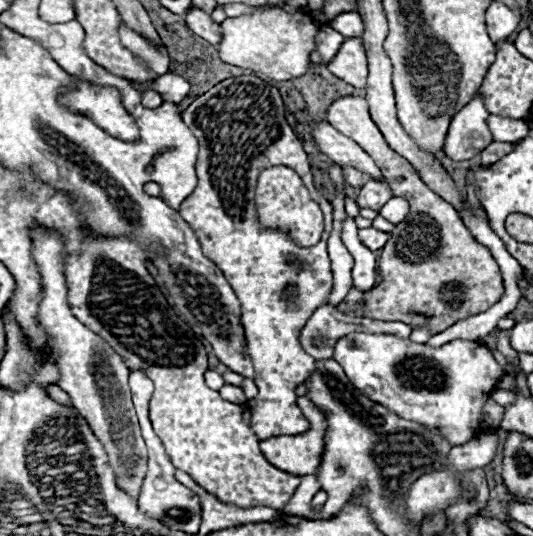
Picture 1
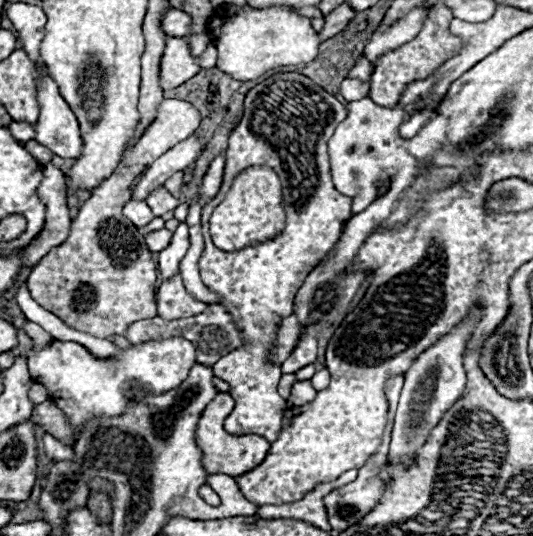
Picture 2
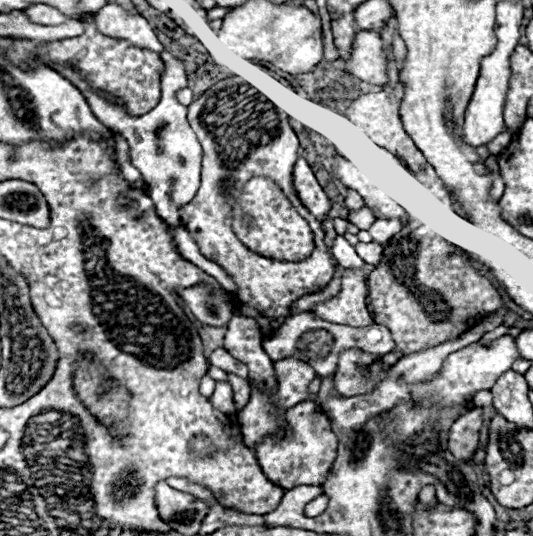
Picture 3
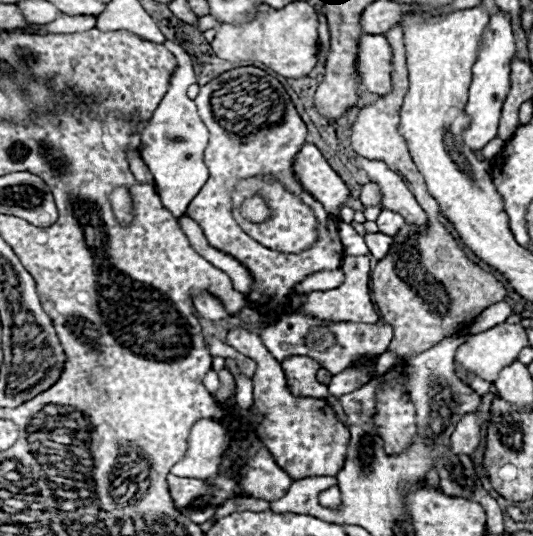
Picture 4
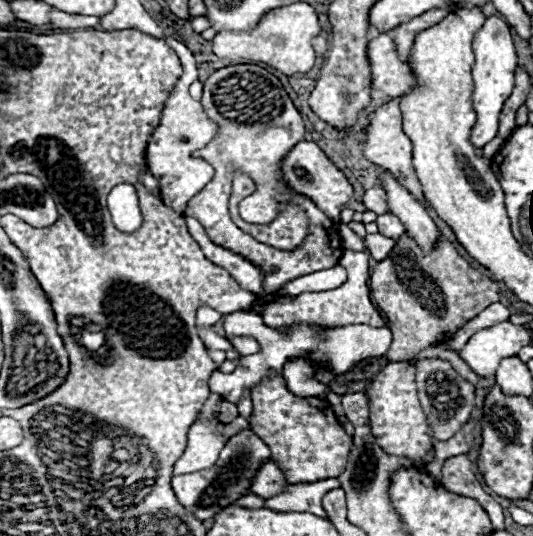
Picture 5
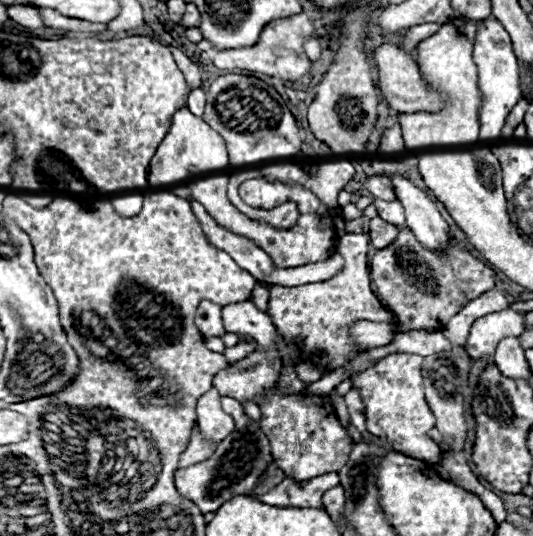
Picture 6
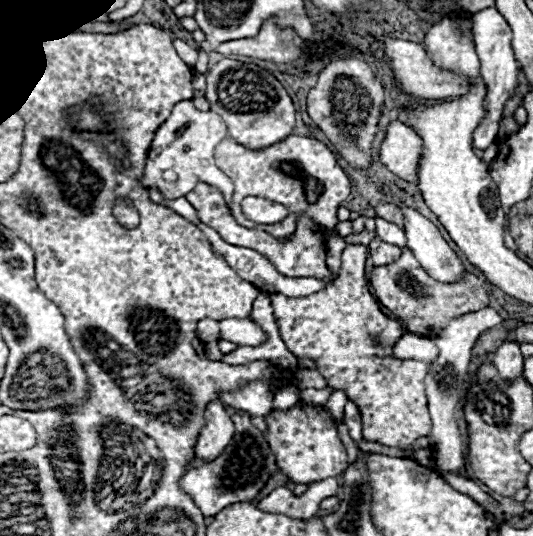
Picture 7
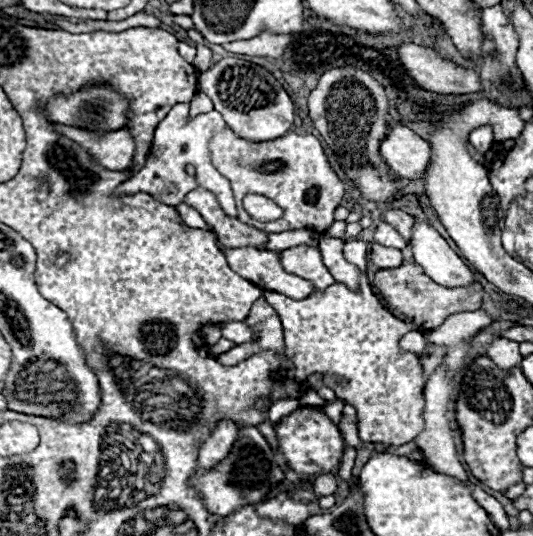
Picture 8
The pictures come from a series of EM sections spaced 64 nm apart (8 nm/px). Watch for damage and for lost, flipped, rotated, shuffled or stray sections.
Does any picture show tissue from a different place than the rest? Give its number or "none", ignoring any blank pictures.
none

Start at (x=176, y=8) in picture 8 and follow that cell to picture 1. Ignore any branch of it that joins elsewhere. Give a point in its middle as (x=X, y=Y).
(x=203, y=0)

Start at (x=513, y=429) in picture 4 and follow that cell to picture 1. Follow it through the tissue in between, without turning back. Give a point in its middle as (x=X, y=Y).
(x=526, y=466)

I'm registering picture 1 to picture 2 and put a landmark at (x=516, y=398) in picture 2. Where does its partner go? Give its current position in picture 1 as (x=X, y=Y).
(x=16, y=398)

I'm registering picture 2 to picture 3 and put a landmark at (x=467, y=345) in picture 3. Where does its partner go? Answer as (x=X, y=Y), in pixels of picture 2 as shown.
(x=59, y=337)

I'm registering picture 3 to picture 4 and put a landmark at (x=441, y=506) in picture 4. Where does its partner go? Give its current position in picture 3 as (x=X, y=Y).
(x=436, y=512)

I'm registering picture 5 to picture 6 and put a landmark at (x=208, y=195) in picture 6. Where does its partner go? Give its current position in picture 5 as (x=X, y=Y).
(x=208, y=212)

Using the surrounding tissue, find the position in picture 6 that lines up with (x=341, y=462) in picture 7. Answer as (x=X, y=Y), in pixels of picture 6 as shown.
(x=341, y=456)

